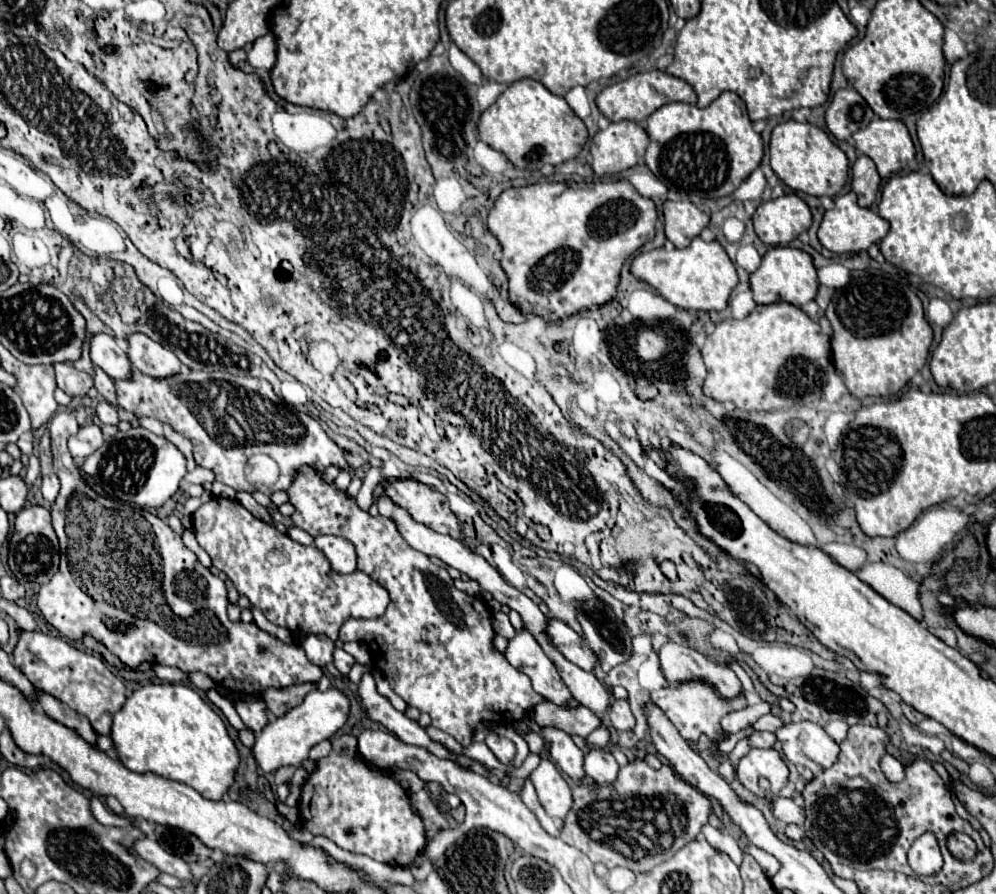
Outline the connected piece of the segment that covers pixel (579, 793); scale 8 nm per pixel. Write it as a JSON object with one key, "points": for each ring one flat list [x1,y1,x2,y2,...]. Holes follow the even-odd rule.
{"points":[[635,757,619,769,617,779,607,789,617,795,613,799,601,799,601,787,595,783,581,783,573,789,575,805,565,819,561,839,589,855,593,863,603,863,609,869,629,867,633,871,649,871,693,841,713,813,709,797,683,781,667,763,661,769,653,769],[633,843,647,855,635,855]]}

